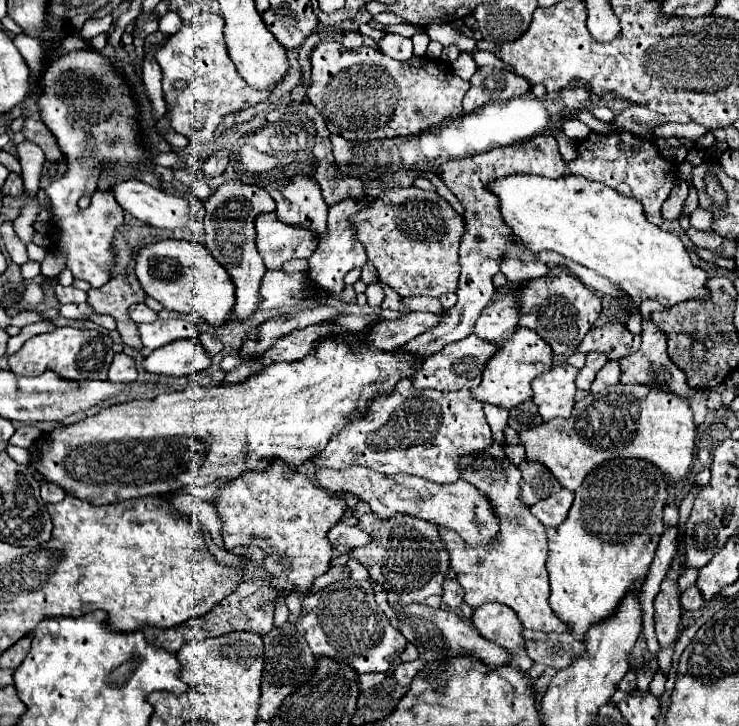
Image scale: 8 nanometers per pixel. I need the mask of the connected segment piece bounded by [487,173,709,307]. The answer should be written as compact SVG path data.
M515 173L503 179L491 181L487 189L499 199L499 209L503 221L511 229L511 237L531 253L541 251L557 251L579 265L597 271L607 277L611 283L619 285L627 295L637 301L655 299L665 307L673 307L687 299L707 299L709 291L705 289L707 273L695 267L675 233L663 231L661 227L649 223L643 215L643 207L633 197L619 195L615 189L589 181L581 175L563 175L561 179L547 179L529 173Z

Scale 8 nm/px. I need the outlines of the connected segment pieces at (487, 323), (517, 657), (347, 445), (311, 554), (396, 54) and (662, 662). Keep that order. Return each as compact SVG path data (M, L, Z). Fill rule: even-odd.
M503 295L503 299L491 299L491 303L481 311L473 333L487 341L499 343L501 337L513 333L519 321L519 311L515 311L515 299Z
M485 603L483 607L477 607L473 611L471 621L473 621L473 627L479 631L479 635L511 651L513 665L519 667L521 673L529 675L533 661L525 651L525 641L521 637L523 627L515 617L515 611L511 611L507 605Z
M401 379L395 391L391 391L391 395L377 395L375 403L367 407L367 415L363 415L363 419L355 419L355 423L349 423L343 431L339 431L339 435L335 435L335 439L331 439L331 443L327 443L327 447L311 461L317 467L329 469L347 469L351 465L363 465L383 475L411 473L435 483L453 483L461 477L459 459L463 455L485 451L491 443L491 427L485 419L483 403L479 403L469 389L453 393L433 389L415 391L409 381L405 383L405 379Z
M273 461L267 471L247 471L229 485L223 485L219 489L215 509L219 519L223 521L221 533L225 549L233 551L237 547L261 547L267 557L275 557L275 565L263 565L263 571L271 579L269 583L277 589L277 595L287 597L289 593L293 593L293 589L307 595L313 587L313 581L319 575L327 573L333 555L333 545L327 539L327 531L341 521L345 513L345 499L313 485L305 475L289 469L283 461Z
M387 33L381 39L379 49L385 55L389 55L389 57L393 57L397 61L407 61L407 59L413 57L413 43L411 43L411 39L401 37L401 35L395 35L395 33Z
M667 647L667 649L661 649L657 653L657 659L659 659L659 669L667 675L669 667L671 667L671 657L673 657L673 647Z

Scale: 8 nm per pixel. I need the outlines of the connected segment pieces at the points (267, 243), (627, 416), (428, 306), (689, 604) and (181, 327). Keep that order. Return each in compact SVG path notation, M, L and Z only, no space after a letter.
M275 213L255 217L255 245L269 271L281 269L289 259L309 259L315 253L317 239L309 229L289 227Z
M619 383L615 387L607 387L601 393L589 393L587 397L577 401L569 419L555 417L547 423L541 423L541 425L521 431L519 437L525 447L527 461L541 463L557 477L557 481L565 489L575 491L599 463L603 463L611 457L641 457L641 459L653 461L671 481L683 479L687 475L687 469L693 459L695 423L693 423L693 413L689 409L687 399L683 399L671 391L663 391L659 387L621 385Z
M431 296L405 297L403 303L413 309L413 311L431 311L431 313L441 313L441 303L439 299L433 299Z
M691 585L687 591L681 593L681 607L683 607L683 609L687 609L687 611L697 611L697 609L701 609L703 605L705 605L705 601L703 601L703 595L701 595L699 587Z
M157 319L155 323L141 323L139 333L147 349L159 349L177 339L199 341L199 333L195 325L185 319Z

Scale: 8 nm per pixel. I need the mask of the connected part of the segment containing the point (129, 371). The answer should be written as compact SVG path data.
M119 353L115 355L111 367L109 367L109 379L111 383L133 383L137 381L137 369L129 355Z

